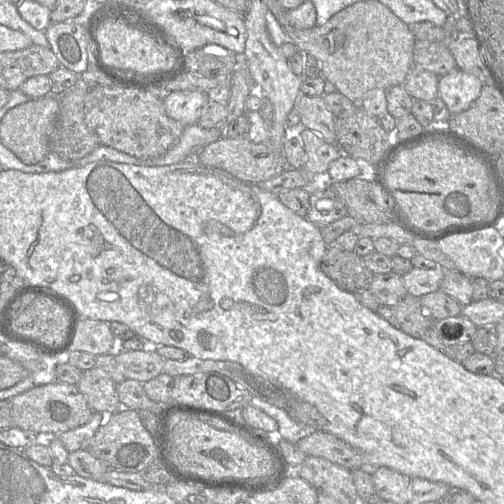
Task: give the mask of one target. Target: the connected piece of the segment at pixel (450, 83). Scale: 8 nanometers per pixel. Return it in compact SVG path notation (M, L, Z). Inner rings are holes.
M456 69L439 78L438 97L444 101L451 115L458 114L466 110L479 97L483 85L475 75Z

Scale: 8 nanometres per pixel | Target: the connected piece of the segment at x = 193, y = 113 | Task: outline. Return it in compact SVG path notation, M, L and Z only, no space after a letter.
M199 91L163 93L166 113L185 127L198 124L201 110L208 100L207 93Z

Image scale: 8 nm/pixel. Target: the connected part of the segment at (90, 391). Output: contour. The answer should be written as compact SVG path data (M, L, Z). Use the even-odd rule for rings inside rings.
M95 367L82 371L77 387L94 412L110 415L122 408L117 384L108 374Z

